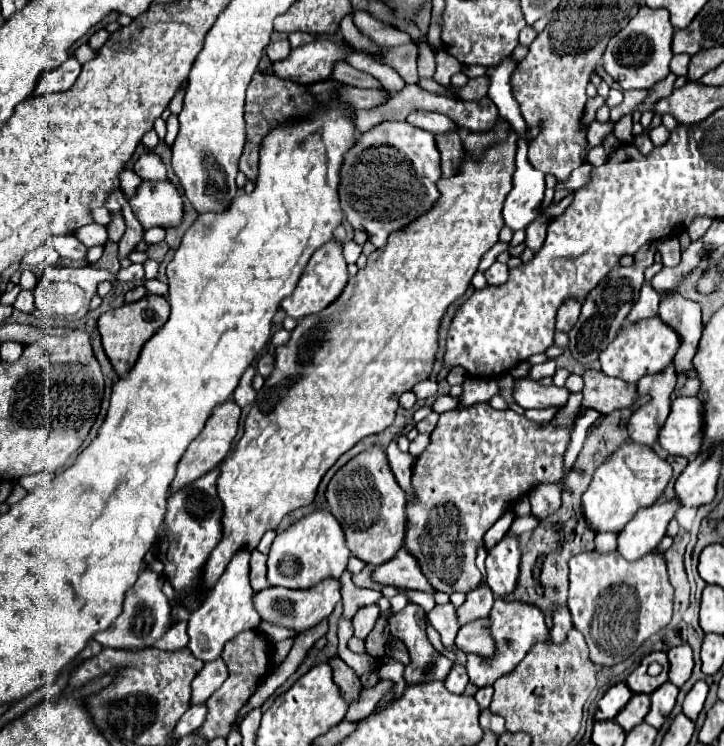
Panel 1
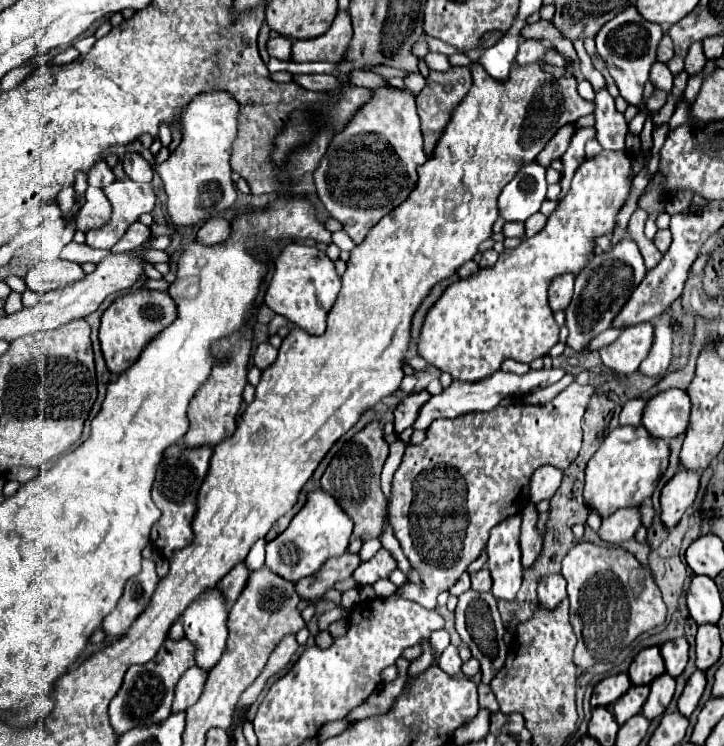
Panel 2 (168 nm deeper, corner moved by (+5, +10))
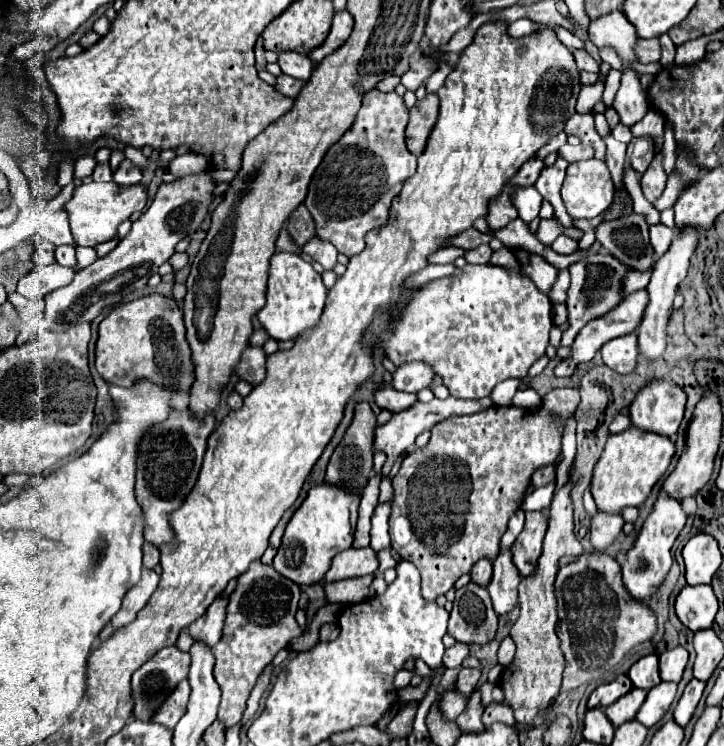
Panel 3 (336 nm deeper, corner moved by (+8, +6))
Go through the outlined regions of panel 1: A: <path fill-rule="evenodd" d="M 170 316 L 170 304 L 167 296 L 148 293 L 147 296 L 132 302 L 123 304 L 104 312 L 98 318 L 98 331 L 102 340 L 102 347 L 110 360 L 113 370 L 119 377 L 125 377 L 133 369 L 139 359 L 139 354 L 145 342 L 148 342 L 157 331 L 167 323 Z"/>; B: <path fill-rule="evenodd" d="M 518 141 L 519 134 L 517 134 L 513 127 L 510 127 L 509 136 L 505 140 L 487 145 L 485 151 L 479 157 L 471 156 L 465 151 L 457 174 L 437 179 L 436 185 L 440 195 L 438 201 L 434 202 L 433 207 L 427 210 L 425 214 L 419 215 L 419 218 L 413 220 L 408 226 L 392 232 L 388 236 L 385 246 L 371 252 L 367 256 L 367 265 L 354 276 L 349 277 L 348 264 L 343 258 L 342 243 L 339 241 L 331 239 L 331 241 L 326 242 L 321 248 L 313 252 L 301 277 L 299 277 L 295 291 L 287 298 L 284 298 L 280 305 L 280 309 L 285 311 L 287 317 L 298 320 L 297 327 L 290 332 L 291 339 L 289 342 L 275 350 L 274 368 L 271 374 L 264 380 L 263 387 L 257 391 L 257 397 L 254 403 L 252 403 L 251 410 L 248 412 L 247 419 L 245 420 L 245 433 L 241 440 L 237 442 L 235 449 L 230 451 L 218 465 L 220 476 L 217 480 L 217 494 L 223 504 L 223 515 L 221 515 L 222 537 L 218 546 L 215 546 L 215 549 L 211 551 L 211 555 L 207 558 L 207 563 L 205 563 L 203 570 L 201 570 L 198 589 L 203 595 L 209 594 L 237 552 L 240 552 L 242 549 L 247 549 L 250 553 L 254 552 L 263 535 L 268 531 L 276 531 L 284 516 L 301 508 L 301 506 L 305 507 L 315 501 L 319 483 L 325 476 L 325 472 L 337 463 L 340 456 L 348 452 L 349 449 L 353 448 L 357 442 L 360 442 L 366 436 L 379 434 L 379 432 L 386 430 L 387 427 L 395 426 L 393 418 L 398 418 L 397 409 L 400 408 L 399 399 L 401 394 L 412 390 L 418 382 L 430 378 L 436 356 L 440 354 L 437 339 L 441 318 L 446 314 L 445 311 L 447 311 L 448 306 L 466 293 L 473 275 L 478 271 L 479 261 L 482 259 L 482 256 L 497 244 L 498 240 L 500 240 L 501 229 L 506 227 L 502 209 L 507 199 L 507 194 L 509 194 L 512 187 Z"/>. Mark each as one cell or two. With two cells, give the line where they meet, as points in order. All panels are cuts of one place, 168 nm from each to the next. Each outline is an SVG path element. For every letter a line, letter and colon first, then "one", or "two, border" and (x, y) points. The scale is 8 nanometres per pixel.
A: one
B: two, border (350, 277), (339, 296), (331, 303), (321, 311), (305, 315), (298, 321)

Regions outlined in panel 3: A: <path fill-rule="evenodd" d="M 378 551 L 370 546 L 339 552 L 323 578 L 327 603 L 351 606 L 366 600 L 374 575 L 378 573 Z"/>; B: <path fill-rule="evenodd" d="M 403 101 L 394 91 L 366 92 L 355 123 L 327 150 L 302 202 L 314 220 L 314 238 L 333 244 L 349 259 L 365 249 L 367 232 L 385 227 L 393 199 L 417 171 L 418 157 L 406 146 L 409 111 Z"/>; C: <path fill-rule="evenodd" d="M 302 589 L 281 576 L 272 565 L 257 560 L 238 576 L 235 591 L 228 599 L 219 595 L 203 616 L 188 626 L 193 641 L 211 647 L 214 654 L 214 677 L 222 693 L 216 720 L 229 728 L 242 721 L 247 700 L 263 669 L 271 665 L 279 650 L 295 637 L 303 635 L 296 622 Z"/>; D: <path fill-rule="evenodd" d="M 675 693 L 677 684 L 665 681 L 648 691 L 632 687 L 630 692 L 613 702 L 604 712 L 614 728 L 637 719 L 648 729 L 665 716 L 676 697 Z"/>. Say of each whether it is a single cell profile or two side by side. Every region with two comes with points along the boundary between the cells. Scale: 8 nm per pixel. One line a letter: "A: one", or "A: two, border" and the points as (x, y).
A: two, border (373, 575), (367, 574), (323, 583)
B: one
C: two, border (228, 599), (221, 635), (212, 647)
D: two, border (647, 691), (644, 700), (636, 712), (636, 718)

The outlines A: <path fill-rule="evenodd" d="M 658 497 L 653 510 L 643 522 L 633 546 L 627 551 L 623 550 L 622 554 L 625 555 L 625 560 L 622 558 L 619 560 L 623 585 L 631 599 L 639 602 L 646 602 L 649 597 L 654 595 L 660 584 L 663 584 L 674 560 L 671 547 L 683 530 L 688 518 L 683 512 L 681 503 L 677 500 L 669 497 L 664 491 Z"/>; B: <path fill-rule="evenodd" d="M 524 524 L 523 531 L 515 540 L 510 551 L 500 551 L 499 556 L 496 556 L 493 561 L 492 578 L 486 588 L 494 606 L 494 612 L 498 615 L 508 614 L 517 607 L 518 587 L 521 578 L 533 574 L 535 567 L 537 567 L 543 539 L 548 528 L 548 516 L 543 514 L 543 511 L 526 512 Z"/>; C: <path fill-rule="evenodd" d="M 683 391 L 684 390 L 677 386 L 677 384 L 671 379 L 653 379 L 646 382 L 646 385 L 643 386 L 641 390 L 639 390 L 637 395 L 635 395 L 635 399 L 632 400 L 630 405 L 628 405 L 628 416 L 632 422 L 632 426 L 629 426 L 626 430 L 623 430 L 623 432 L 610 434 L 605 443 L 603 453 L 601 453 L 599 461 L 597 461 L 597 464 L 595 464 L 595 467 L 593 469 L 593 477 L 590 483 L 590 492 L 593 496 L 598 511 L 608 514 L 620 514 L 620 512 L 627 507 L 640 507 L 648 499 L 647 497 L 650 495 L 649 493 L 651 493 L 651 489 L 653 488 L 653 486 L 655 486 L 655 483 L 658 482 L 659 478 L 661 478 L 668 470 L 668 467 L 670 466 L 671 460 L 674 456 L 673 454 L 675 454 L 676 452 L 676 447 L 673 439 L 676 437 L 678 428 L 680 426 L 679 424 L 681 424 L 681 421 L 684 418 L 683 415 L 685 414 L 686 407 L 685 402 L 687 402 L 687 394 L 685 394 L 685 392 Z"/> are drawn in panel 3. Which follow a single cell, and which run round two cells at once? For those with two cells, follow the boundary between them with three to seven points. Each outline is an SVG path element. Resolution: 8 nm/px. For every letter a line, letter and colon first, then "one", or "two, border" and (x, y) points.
A: one
B: two, border (510, 550), (512, 563), (521, 577)
C: two, border (632, 425), (634, 424), (643, 430), (653, 431), (672, 439)

